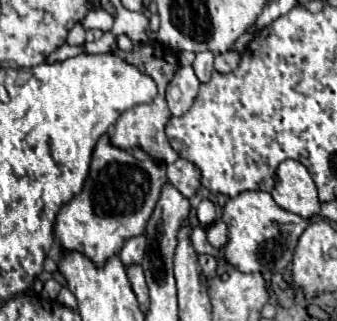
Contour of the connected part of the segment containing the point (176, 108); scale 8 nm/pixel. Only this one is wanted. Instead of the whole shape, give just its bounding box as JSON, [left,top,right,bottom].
[165,67,199,115]

